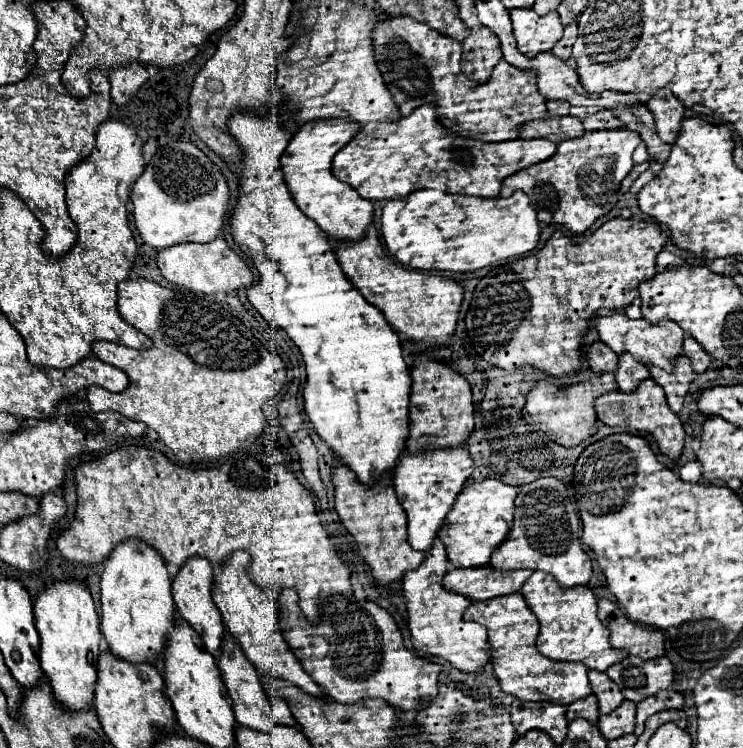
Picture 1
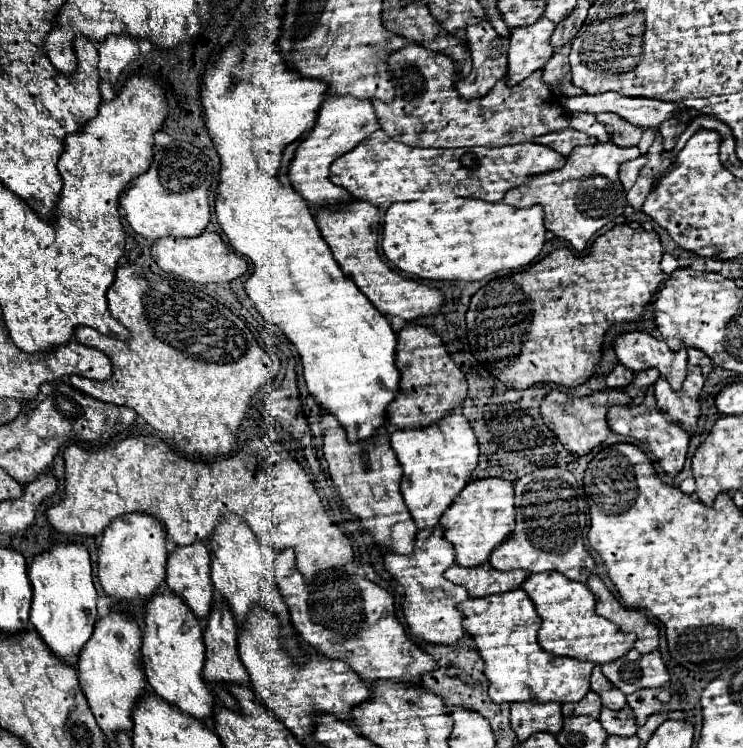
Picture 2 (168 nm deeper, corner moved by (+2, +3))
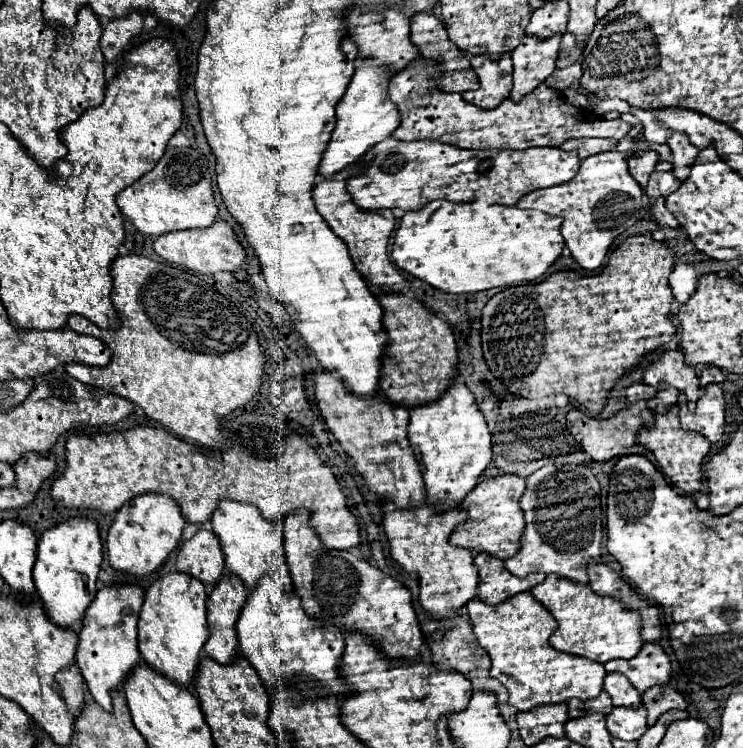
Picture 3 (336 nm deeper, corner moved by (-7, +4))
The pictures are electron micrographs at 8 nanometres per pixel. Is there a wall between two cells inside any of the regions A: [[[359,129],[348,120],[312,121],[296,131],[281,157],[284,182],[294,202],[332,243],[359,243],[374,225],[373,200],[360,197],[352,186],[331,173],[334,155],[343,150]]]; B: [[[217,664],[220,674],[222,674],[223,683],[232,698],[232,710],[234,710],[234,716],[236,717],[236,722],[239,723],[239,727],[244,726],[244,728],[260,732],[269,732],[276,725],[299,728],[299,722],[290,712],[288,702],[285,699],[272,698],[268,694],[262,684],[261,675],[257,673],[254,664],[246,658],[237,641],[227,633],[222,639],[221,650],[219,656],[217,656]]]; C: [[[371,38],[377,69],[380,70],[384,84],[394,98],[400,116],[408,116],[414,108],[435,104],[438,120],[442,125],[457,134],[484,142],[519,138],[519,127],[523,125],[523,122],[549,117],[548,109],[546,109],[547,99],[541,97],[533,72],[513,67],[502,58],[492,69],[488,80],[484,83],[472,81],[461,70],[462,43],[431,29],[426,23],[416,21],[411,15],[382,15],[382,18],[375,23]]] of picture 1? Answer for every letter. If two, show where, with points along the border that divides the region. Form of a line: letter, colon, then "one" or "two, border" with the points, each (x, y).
A: one
B: one
C: one

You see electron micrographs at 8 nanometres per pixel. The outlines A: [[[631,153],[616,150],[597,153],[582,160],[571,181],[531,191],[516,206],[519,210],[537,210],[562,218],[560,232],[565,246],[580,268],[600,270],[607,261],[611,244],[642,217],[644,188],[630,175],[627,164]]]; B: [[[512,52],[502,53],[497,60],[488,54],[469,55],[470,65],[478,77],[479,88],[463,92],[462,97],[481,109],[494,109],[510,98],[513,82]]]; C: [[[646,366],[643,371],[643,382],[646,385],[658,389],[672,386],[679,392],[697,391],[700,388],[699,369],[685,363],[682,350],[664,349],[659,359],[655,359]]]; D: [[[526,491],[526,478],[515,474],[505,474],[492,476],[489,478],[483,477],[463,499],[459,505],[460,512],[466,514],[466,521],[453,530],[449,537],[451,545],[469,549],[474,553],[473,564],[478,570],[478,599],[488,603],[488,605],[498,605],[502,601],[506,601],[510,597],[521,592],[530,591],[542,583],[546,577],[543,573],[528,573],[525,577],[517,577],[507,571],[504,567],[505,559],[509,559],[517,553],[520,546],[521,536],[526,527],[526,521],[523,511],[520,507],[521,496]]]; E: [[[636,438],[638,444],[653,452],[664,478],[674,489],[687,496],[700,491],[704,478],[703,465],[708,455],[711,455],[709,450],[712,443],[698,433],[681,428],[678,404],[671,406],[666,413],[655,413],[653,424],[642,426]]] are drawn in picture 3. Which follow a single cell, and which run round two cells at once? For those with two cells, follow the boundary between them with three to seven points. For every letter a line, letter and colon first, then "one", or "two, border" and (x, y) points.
A: one
B: one
C: one
D: two, border (474, 554), (476, 552), (486, 552), (503, 561)
E: one

